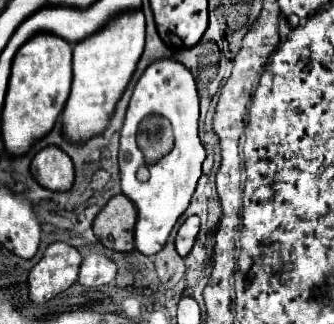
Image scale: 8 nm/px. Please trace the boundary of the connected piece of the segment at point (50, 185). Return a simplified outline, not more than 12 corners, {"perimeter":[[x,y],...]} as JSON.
{"perimeter":[[55,145],[33,157],[31,173],[53,191],[71,189],[71,157]]}

